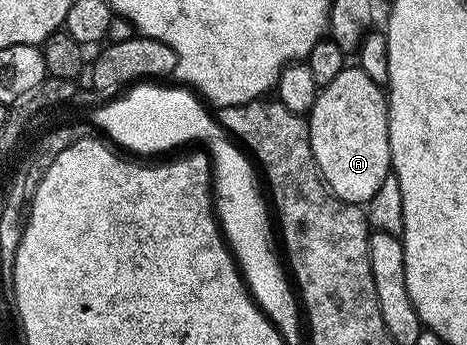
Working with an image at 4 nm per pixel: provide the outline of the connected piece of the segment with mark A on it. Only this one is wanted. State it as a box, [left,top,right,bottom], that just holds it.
[307,64,392,204]

